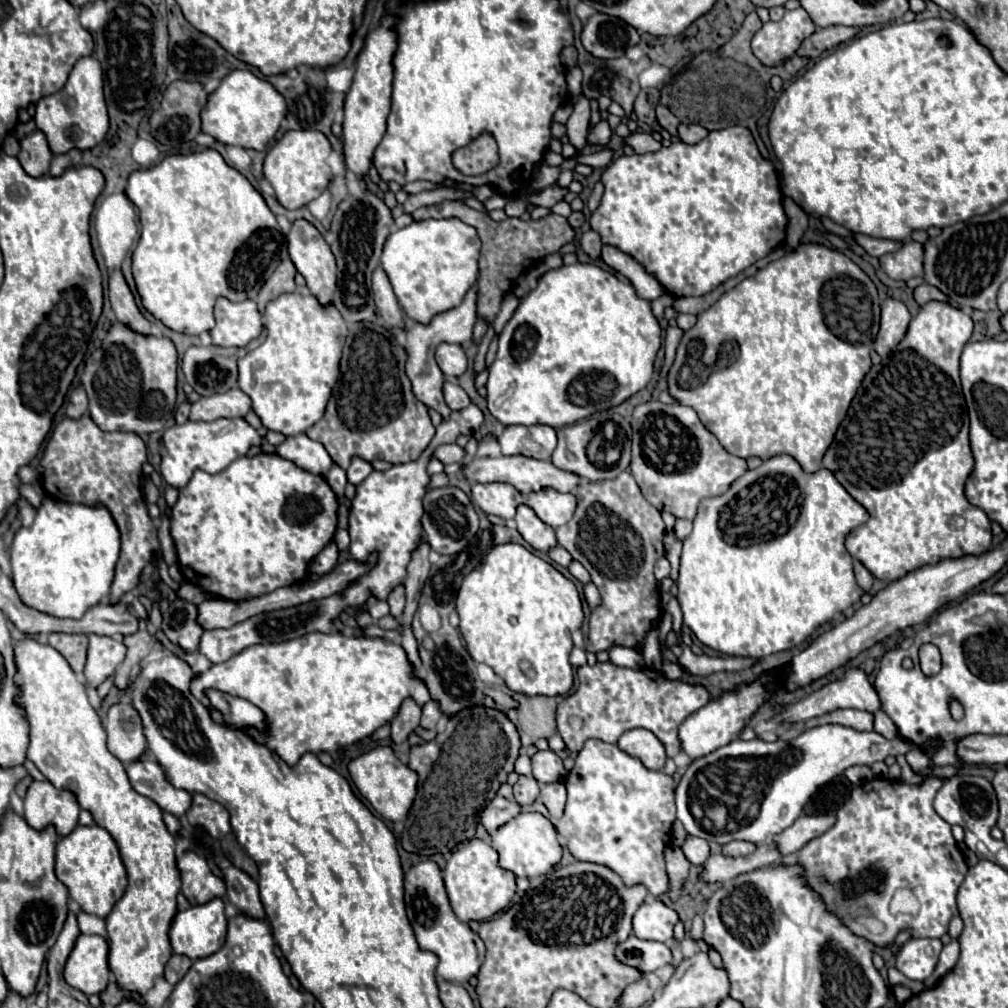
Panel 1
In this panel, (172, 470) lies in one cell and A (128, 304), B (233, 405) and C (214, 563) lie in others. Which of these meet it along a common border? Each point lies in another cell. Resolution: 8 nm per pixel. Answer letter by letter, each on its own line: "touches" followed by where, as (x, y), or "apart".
A: apart
B: touches (215, 419)
C: touches (210, 472)

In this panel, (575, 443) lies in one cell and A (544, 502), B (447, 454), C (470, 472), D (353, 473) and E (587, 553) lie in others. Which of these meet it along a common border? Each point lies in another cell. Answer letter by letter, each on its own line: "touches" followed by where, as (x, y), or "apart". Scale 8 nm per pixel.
A: apart
B: apart
C: touches (566, 470)
D: apart
E: touches (603, 479)

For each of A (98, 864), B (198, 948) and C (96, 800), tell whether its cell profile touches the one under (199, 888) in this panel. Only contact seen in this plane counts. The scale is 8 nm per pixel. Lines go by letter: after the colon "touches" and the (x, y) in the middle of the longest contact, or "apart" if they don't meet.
A: apart
B: touches (208, 900)
C: touches (179, 873)

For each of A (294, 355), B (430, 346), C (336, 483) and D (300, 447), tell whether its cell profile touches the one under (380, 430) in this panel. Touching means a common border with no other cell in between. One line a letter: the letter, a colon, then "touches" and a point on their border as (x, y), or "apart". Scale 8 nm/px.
A: touches (335, 383)
B: touches (410, 380)
C: touches (339, 466)
D: touches (321, 444)

